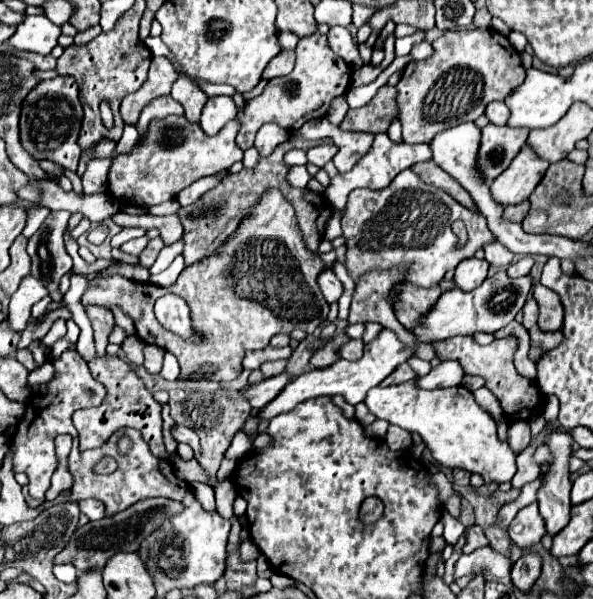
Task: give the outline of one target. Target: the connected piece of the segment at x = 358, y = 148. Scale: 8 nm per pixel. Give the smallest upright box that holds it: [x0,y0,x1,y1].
[300,119,374,173]

